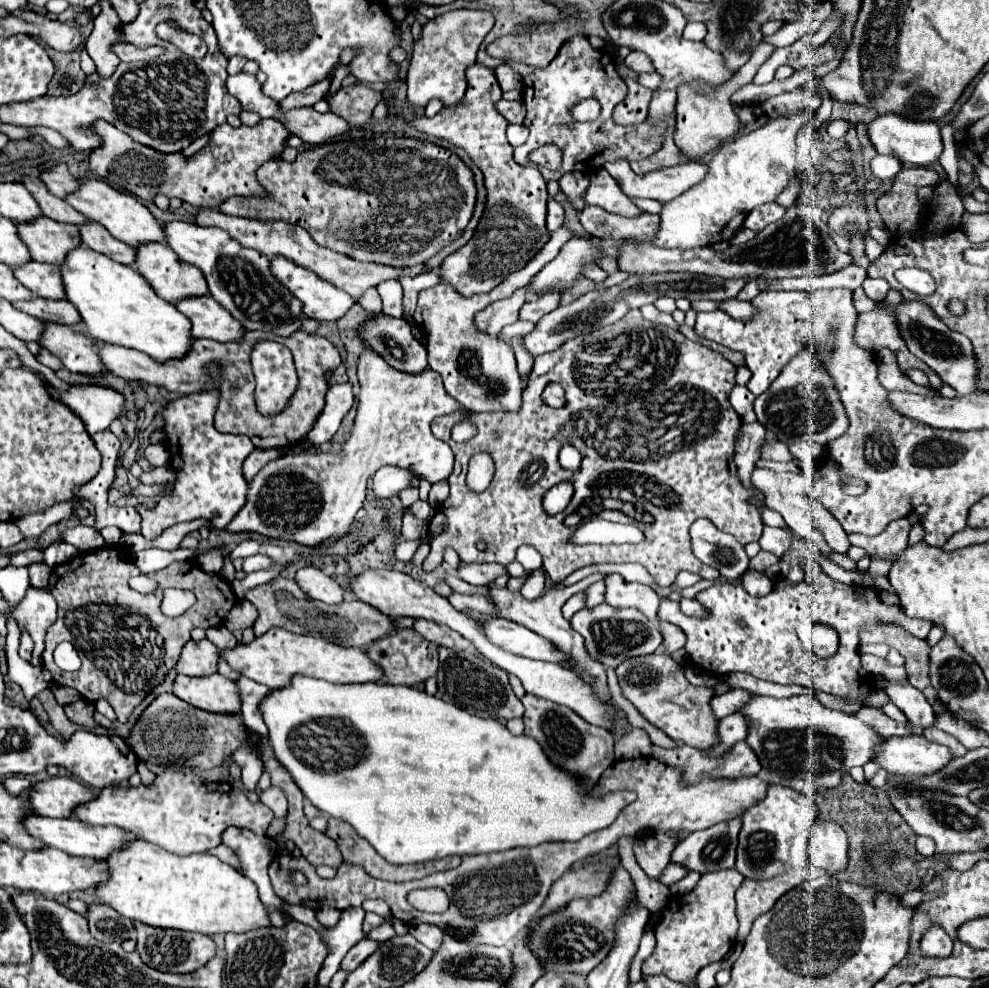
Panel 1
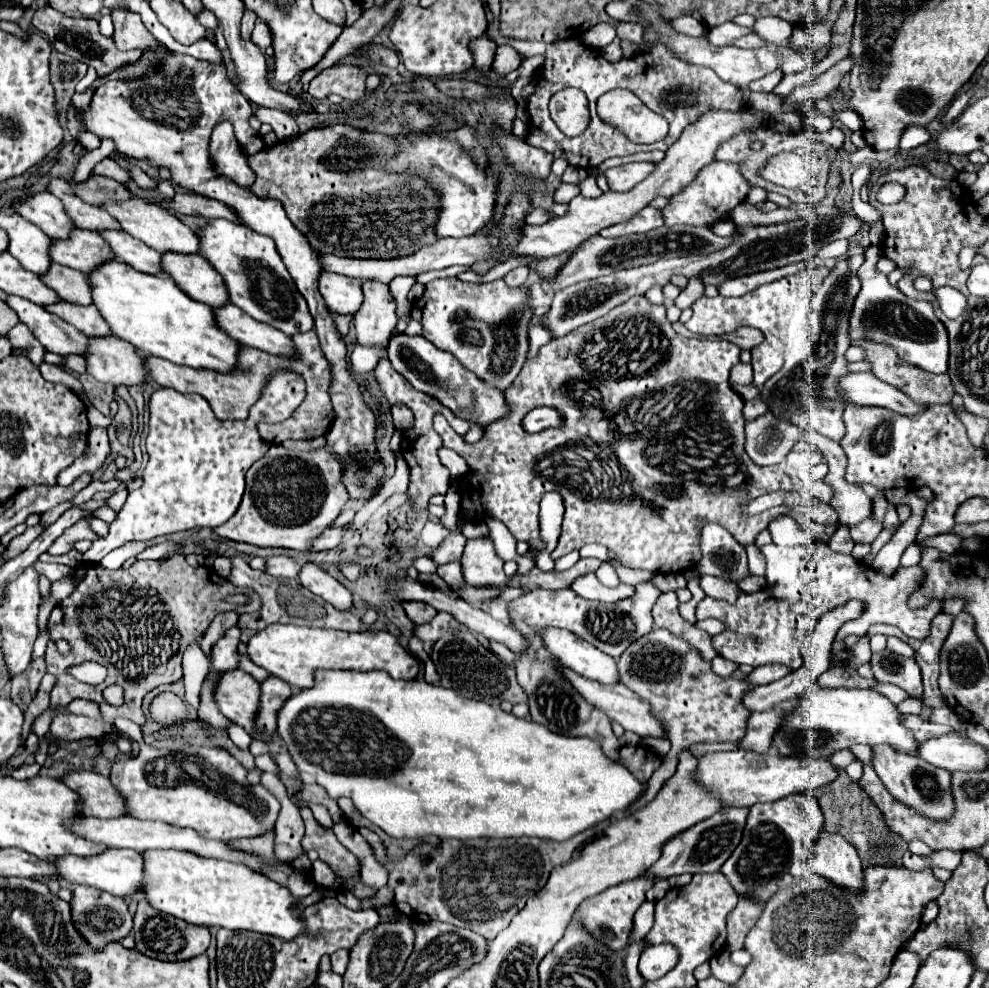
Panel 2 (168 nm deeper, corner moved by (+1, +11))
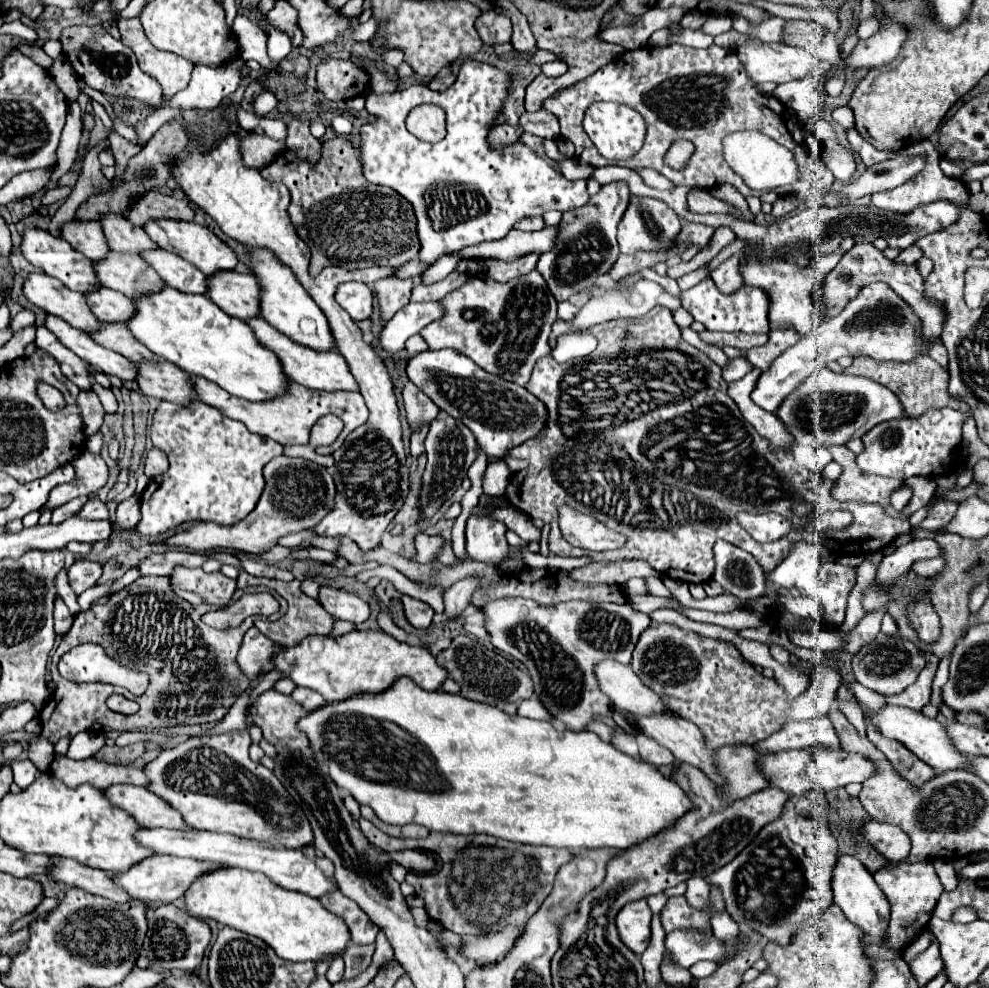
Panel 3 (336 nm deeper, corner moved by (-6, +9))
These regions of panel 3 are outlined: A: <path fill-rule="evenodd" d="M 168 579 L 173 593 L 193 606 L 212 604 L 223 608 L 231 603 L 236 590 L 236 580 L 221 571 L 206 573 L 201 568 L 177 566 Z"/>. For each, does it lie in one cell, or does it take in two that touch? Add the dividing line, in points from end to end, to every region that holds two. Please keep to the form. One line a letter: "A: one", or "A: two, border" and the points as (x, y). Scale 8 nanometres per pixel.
A: one

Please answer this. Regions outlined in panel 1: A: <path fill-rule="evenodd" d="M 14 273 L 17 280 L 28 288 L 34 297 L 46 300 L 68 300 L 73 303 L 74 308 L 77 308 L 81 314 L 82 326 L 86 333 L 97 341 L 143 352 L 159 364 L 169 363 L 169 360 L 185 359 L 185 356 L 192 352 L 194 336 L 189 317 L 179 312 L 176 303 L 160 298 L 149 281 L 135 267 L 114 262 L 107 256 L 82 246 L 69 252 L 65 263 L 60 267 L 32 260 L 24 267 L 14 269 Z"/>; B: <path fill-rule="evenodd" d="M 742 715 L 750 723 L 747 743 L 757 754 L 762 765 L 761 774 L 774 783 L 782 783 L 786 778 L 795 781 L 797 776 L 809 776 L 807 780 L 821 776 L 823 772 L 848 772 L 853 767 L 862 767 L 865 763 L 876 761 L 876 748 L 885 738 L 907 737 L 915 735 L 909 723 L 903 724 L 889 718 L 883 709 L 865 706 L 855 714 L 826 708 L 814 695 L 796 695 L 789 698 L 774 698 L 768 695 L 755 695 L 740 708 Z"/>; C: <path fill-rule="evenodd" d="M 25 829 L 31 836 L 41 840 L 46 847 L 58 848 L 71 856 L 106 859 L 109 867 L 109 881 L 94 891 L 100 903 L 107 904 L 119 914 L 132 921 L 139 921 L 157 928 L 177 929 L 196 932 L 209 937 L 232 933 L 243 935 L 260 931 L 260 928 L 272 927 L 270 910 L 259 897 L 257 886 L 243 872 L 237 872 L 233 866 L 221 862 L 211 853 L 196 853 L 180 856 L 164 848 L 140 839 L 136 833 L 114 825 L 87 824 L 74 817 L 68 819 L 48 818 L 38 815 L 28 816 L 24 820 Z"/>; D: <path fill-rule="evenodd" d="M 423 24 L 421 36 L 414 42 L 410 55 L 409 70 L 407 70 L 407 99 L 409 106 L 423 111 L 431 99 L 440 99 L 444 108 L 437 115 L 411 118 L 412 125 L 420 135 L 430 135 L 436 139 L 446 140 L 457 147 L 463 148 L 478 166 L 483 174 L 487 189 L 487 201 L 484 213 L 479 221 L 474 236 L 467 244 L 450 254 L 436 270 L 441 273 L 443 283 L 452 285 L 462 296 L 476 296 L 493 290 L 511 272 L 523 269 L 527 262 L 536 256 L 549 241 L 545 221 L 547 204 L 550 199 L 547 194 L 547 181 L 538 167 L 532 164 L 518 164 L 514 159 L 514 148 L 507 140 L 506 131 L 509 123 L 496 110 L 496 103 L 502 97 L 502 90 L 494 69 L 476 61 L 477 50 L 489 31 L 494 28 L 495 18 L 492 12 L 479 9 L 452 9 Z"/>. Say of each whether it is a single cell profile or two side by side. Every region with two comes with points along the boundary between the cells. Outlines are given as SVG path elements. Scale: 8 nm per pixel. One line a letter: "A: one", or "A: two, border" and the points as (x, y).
A: two, border (60, 267), (61, 280), (68, 299)
B: two, border (853, 714), (869, 724), (885, 737)
C: two, border (140, 840), (133, 842), (126, 849), (118, 850), (107, 859)
D: two, border (476, 61), (471, 63), (465, 70), (467, 84), (461, 99), (456, 104), (444, 106)

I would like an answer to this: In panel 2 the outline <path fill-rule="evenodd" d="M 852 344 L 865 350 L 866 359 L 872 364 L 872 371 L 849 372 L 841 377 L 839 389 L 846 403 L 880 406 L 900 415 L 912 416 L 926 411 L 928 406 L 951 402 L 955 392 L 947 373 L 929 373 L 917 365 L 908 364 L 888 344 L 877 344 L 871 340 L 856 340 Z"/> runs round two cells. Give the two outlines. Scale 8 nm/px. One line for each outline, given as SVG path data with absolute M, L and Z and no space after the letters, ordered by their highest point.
M856 340L852 344L865 350L866 359L872 364L871 372L878 379L900 389L900 391L909 395L915 403L932 406L949 404L951 402L955 392L952 386L952 380L947 373L929 373L926 369L917 367L917 365L908 364L906 361L901 360L897 356L897 351L888 344L877 344L877 342L871 340Z
M849 372L841 377L839 389L846 403L880 406L906 416L928 409L927 405L915 403L909 395L878 379L872 372Z

